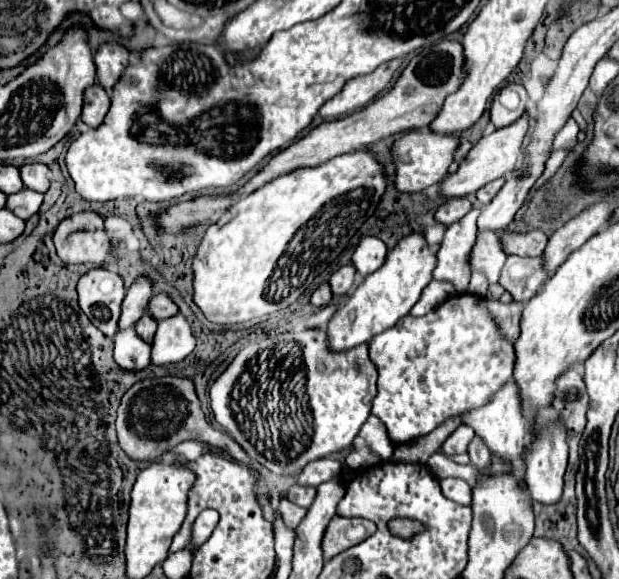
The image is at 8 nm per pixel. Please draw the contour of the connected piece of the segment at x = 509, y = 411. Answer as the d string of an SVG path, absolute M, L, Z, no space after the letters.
M508 381L494 395L494 401L490 401L490 405L484 405L482 409L476 409L474 413L466 413L466 417L462 419L466 421L466 425L470 425L478 433L478 437L484 441L484 445L488 447L492 455L496 455L502 463L508 463L512 467L508 473L516 477L522 487L526 487L526 481L524 481L526 463L524 463L522 451L524 451L524 439L528 435L528 425L520 411L520 397L518 397L518 387L514 385L514 381Z

